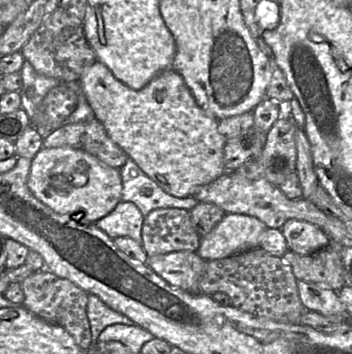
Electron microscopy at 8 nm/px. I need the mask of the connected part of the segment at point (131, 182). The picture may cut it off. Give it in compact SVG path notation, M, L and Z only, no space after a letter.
M130 157L119 171L122 180L121 200L134 203L143 216L159 208L190 211L199 203L192 196L179 198L166 193Z

